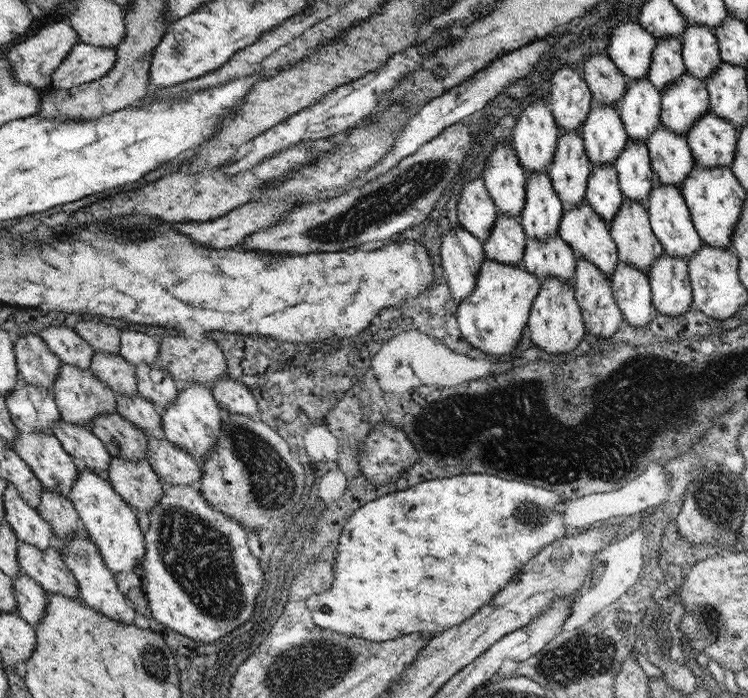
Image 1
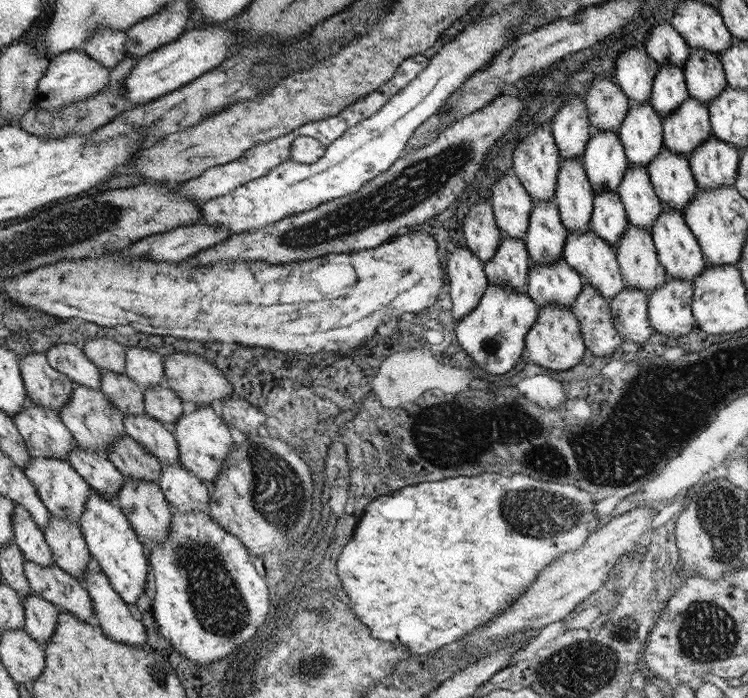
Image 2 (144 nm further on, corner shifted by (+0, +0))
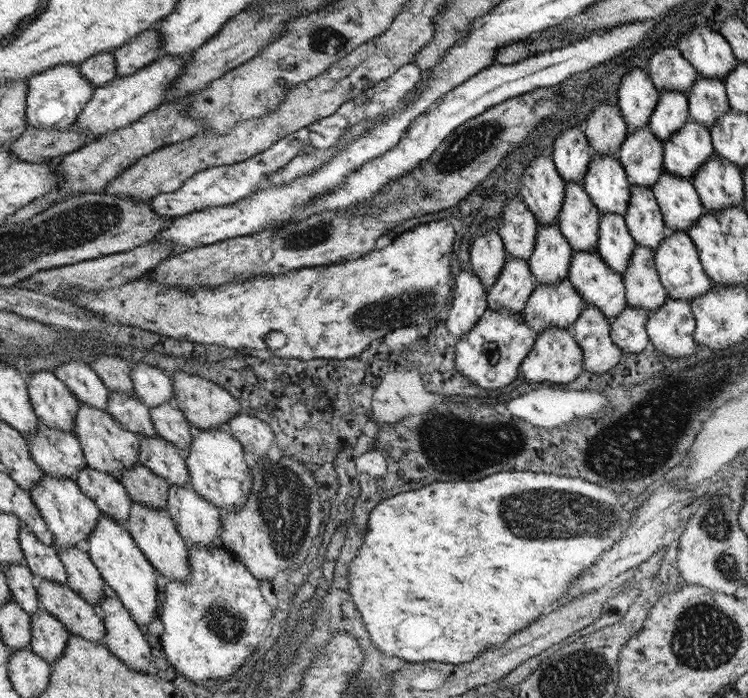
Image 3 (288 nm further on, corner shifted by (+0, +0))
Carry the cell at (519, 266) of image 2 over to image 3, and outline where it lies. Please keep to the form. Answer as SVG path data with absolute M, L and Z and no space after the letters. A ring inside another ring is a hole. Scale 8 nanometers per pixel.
M507 256L507 262L505 262L505 268L499 276L499 280L495 282L495 286L491 290L487 290L487 306L491 310L509 310L509 312L523 312L525 310L525 304L527 300L531 298L531 294L535 292L535 288L539 286L537 278L531 274L531 268L529 268L529 262L525 260L519 260L519 258L513 258L513 256Z

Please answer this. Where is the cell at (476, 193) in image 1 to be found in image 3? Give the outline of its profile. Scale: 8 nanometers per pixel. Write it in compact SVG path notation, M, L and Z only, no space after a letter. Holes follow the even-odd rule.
M487 232L475 238L469 256L471 256L469 258L471 272L479 278L485 290L491 290L499 280L507 262L507 250L503 246L501 236L497 232Z

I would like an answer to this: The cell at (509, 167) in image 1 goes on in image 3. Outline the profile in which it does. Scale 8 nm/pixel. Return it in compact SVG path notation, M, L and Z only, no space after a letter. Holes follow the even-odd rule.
M521 198L507 200L503 206L503 216L499 218L499 236L507 250L507 256L529 262L537 242L537 226L535 214L527 210Z

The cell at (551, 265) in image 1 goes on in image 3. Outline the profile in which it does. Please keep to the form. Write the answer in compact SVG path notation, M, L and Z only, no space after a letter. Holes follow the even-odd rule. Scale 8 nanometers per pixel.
M565 278L559 284L539 284L525 304L523 320L533 332L541 334L549 326L571 330L585 302L573 284Z

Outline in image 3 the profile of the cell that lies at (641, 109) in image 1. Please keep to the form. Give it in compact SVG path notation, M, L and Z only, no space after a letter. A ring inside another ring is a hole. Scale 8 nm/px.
M649 126L627 130L627 138L617 152L631 186L653 188L663 174L663 144L651 136Z

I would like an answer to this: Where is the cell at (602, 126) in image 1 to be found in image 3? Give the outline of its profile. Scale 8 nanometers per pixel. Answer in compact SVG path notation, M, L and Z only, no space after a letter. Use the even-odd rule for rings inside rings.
M595 154L583 178L583 190L591 196L599 214L625 216L627 202L631 202L631 184L623 164L613 154Z

